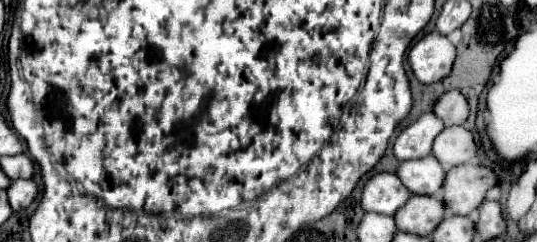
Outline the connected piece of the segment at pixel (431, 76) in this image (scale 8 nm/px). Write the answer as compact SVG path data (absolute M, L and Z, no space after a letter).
M433 31L411 47L407 61L419 83L433 85L451 73L455 61L455 45L445 35Z

